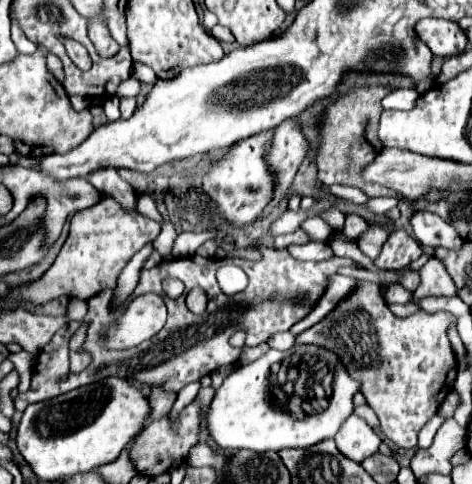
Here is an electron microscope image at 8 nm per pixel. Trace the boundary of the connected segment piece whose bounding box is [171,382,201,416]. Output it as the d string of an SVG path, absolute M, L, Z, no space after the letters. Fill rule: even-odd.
M193 382L193 384L189 384L189 386L185 386L179 394L177 394L177 402L173 404L173 408L171 408L171 414L175 416L177 412L181 412L181 408L183 406L187 406L195 396L197 396L197 392L199 392L199 388L201 388L201 382Z

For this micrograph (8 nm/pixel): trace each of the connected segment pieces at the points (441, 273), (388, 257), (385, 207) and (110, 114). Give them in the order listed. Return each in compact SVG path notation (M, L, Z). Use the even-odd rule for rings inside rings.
M431 258L423 268L421 268L421 284L415 290L415 298L425 298L425 296L455 296L455 282L447 274L445 266L437 260Z
M403 230L391 232L389 240L383 244L381 254L373 262L377 268L405 268L409 262L417 260L423 254L421 244Z
M371 198L371 200L365 202L365 206L367 206L367 210L371 214L381 216L381 214L389 212L391 208L395 208L397 206L397 200L391 200L391 198Z
M112 96L103 103L103 110L109 122L119 120L121 117L119 109L119 98Z

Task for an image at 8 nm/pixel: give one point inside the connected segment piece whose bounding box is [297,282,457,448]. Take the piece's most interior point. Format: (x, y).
(406, 366)

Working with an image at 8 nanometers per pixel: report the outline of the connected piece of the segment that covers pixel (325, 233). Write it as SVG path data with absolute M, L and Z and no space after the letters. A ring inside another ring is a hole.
M308 218L300 226L311 237L313 241L329 241L334 232L333 228L326 224L321 218Z

